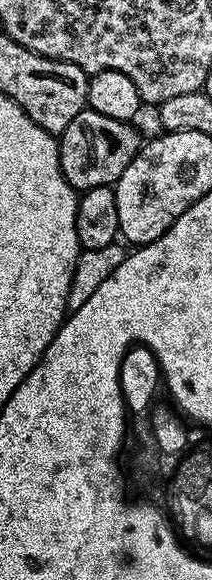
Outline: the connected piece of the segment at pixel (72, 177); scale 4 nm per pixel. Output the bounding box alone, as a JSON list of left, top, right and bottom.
[59,108,142,191]

